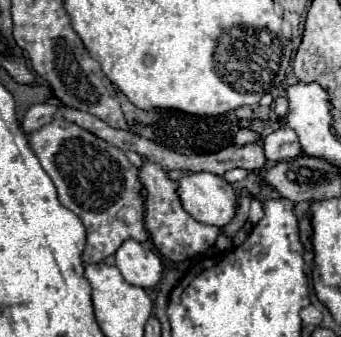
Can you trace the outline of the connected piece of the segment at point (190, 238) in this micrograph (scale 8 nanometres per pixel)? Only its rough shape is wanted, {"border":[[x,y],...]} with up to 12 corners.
{"border":[[142,156],[144,224],[156,250],[182,262],[220,230],[180,204],[178,182]]}

